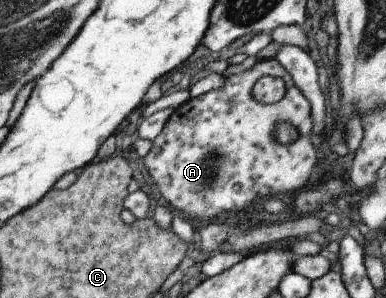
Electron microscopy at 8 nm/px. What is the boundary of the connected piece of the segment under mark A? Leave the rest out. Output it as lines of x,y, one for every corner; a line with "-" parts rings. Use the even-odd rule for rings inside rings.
276,59
258,60
246,71
224,78
221,87
196,98
189,98
173,109
162,132
151,140
152,145
142,160
153,183
158,186
162,200
166,201
164,204
178,210
189,220
193,219
192,216
198,216
202,220
219,216
220,212
242,210
252,200
261,202
262,199
275,198
274,196
283,192
296,194
306,183
312,181
313,168
317,162
315,146
311,143
313,122
310,103
294,86
292,77
-
265,74
281,78
285,92
278,102
262,105
252,98
251,88
253,82
-
282,123
288,123
297,132
297,137
288,144
280,144
272,134

